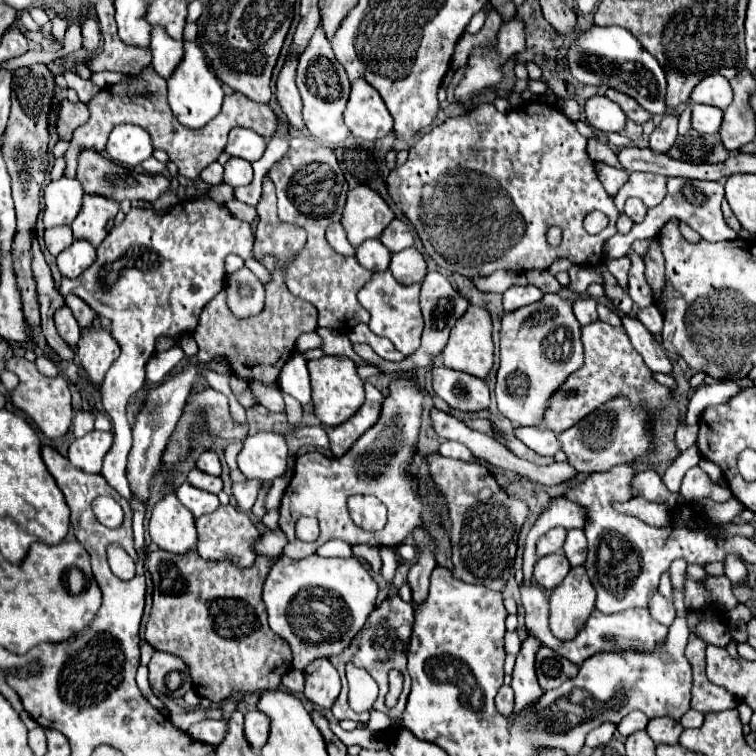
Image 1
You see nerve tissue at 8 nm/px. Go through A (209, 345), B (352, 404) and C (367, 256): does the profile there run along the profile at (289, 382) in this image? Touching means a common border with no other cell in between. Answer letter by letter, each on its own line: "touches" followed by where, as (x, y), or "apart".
A: touches (282, 369)
B: touches (309, 381)
C: apart

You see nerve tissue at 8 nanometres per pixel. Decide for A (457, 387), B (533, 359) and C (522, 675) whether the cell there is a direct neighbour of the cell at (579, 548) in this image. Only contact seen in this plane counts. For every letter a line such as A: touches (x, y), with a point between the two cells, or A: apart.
A: apart
B: apart
C: apart

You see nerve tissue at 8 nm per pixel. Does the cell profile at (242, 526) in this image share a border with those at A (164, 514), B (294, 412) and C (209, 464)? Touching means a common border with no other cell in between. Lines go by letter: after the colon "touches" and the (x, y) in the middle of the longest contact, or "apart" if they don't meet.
A: touches (196, 532)
B: apart
C: apart

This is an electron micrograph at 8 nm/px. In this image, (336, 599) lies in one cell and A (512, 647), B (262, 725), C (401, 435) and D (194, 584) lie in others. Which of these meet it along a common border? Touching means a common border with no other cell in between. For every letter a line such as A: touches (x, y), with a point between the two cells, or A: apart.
A: apart
B: apart
C: touches (298, 558)
D: touches (267, 617)

